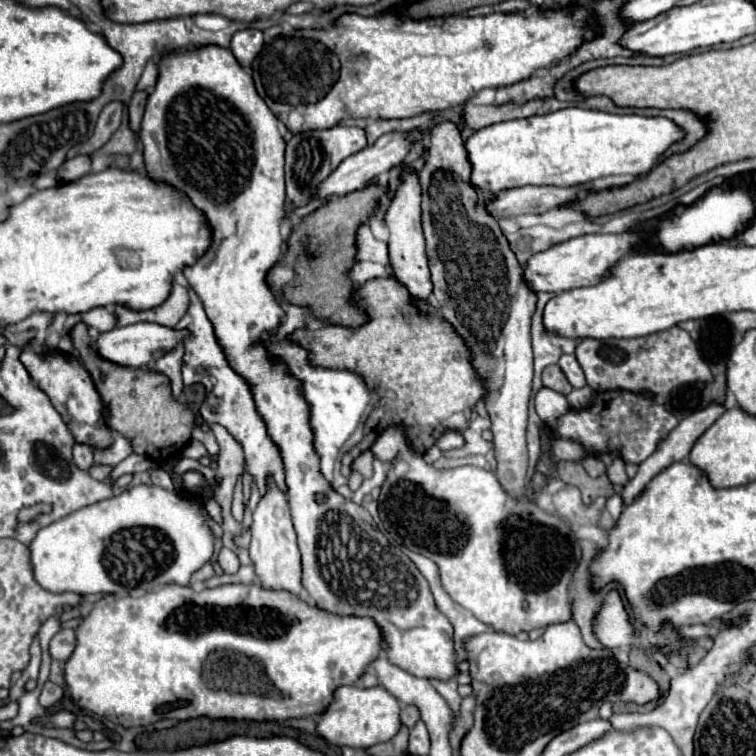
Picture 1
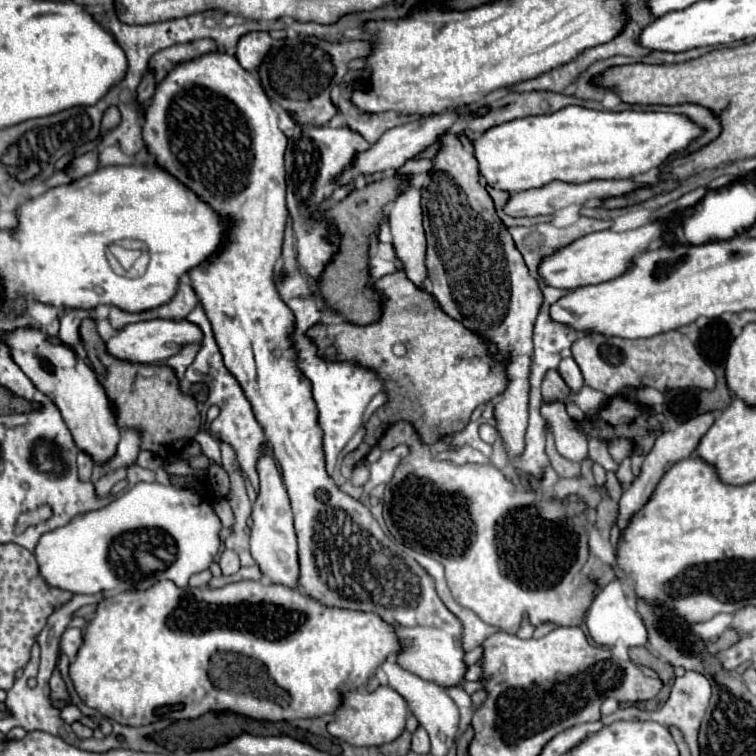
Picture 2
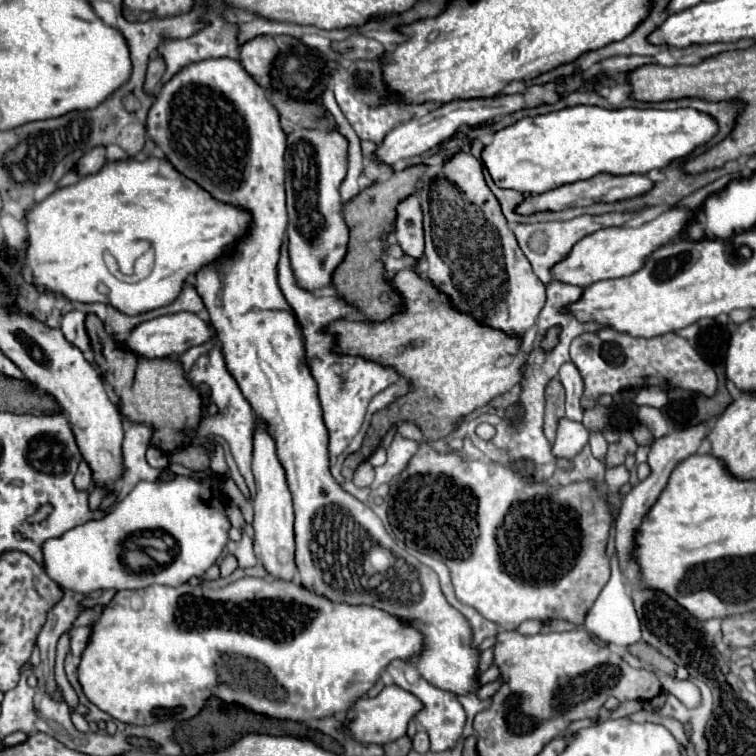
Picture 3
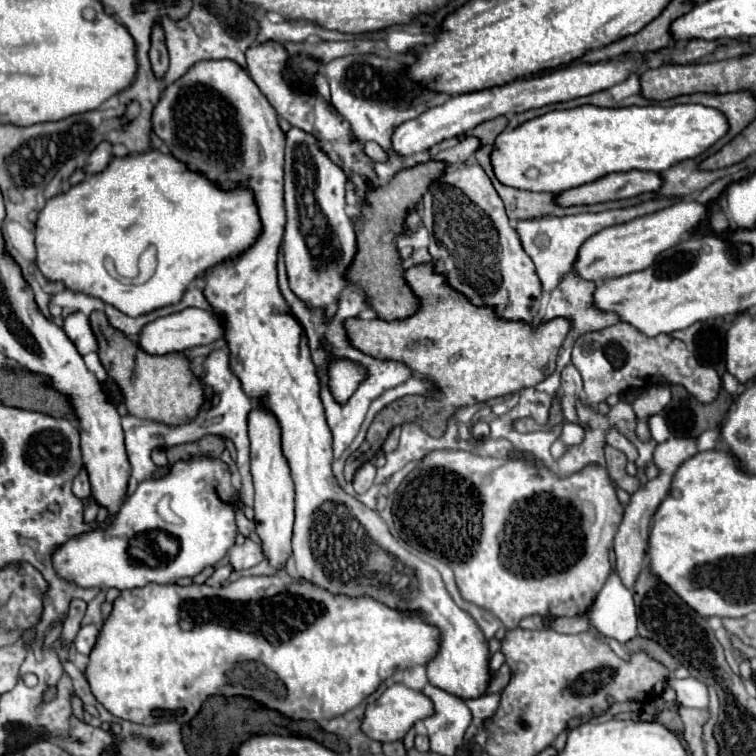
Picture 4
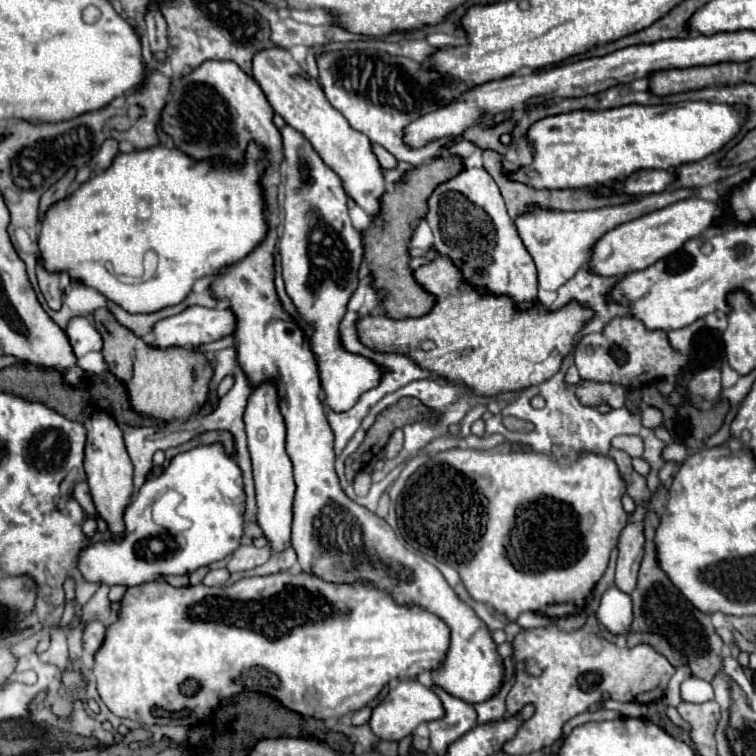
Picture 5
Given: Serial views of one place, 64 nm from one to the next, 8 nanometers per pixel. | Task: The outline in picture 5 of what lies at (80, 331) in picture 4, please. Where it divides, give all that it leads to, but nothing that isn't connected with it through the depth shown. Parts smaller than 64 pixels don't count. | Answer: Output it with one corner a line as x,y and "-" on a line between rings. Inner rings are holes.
76,316
76,318
72,318
68,322
66,336
68,336
70,344
72,344
72,352
74,352
76,358
80,358
80,356
84,356
84,354
88,354
92,350
102,348
102,336
82,316

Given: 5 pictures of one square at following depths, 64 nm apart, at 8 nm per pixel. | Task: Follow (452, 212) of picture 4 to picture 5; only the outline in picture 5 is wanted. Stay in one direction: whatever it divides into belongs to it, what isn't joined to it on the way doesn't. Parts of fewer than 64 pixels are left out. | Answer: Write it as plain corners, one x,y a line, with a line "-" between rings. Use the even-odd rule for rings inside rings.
484,168
462,170
456,178
440,184
428,200
426,222
434,234
434,250
448,256
462,270
468,284
480,292
506,294
520,308
534,306
538,286
534,260
506,212
494,178

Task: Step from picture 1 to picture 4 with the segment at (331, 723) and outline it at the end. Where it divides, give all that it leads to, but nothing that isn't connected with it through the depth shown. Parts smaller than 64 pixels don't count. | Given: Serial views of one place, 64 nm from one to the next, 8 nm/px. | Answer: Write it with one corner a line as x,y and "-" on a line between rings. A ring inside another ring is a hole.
392,684
374,704
366,706
366,716
362,720
362,730
368,738
378,742
394,742
402,740
404,734
418,722
434,714
434,704
420,690
408,688
404,684

